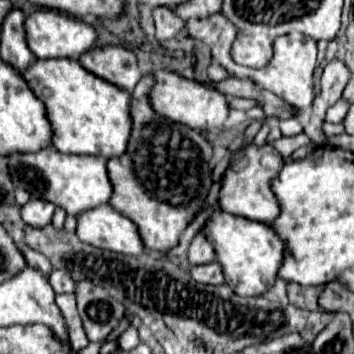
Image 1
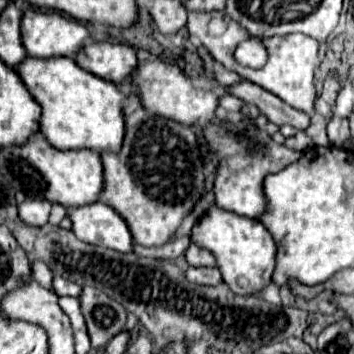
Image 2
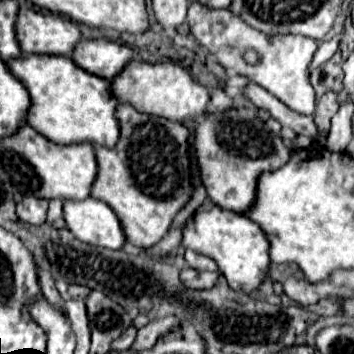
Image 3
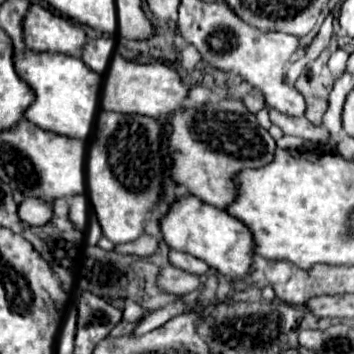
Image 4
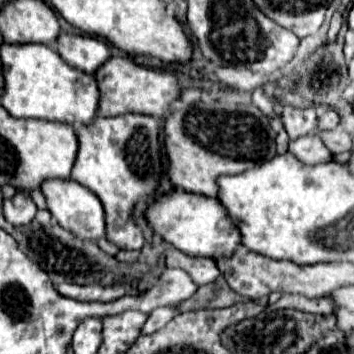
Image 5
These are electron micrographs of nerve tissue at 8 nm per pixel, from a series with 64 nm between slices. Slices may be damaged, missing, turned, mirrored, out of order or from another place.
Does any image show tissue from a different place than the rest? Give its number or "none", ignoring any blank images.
none

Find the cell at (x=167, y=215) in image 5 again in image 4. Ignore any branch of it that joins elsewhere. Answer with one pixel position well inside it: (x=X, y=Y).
(x=208, y=232)

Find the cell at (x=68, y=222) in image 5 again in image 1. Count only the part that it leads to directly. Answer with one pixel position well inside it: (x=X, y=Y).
(x=104, y=227)

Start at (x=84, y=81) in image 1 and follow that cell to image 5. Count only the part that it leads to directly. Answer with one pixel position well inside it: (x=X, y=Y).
(x=37, y=84)

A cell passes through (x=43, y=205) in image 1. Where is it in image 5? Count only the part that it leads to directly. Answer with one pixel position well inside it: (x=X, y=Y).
(x=19, y=210)

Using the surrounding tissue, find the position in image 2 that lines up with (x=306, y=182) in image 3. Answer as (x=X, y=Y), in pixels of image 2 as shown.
(x=306, y=182)

